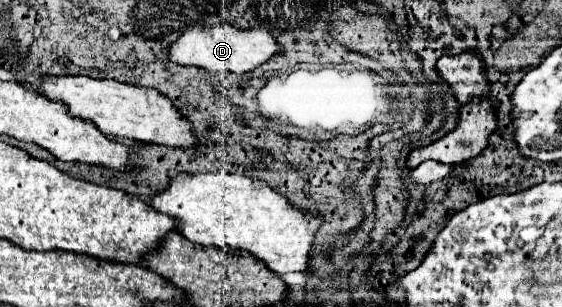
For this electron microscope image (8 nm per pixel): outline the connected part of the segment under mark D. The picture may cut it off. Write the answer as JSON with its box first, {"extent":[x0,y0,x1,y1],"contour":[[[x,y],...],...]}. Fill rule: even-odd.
{"extent":[168,24,282,74],"contour":[[[216,24],[212,28],[202,28],[202,32],[184,32],[176,42],[172,42],[168,60],[178,66],[196,66],[208,74],[232,72],[246,74],[256,66],[268,62],[282,52],[276,38],[264,28],[238,28],[232,24]]]}

